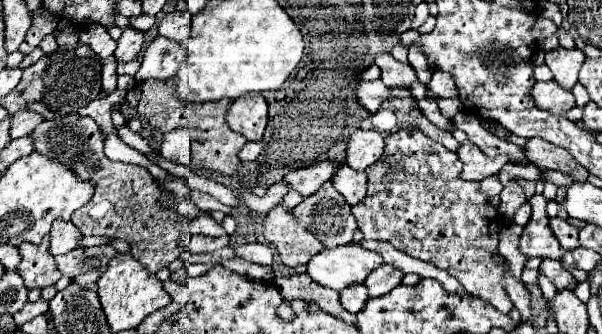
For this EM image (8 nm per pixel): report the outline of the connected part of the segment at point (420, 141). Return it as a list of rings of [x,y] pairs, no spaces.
[[[398,130],[392,136],[384,138],[384,156],[366,168],[368,176],[368,192],[362,202],[352,206],[352,214],[358,222],[358,230],[362,230],[364,238],[370,240],[386,240],[396,250],[406,252],[408,256],[420,258],[424,262],[432,262],[434,266],[452,274],[470,294],[490,302],[500,312],[510,312],[514,304],[506,296],[502,282],[502,268],[492,264],[490,252],[496,252],[498,232],[502,224],[502,216],[490,204],[490,200],[480,192],[480,182],[460,180],[460,162],[454,152],[434,142],[420,130]]]

